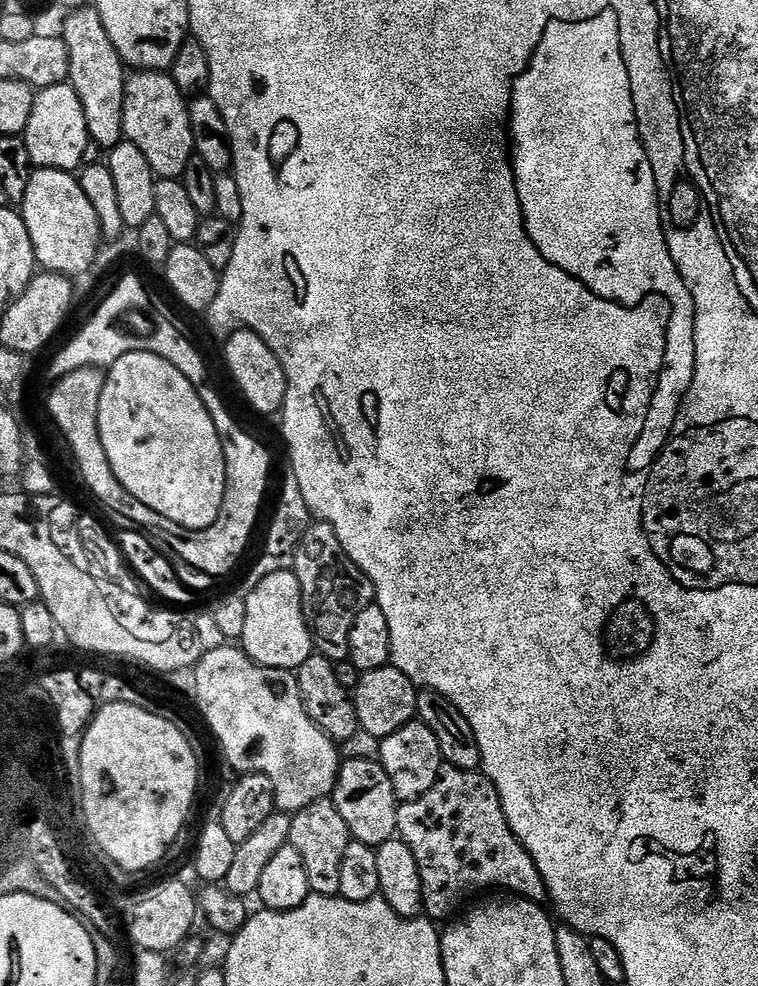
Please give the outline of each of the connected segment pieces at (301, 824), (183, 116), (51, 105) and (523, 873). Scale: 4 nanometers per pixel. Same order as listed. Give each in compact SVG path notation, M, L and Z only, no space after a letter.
M331 799L319 800L292 816L290 843L306 866L306 882L310 882L310 893L318 896L339 896L338 874L342 870L342 858L346 846L353 840L346 826L346 818L338 812Z
M136 70L125 79L124 139L146 154L146 162L150 162L159 179L183 177L186 166L192 161L196 143L190 126L186 93L178 90L171 74Z
M71 83L55 84L49 88L41 88L36 92L34 110L30 110L30 122L22 133L26 142L26 150L30 150L30 158L36 168L53 168L63 172L75 173L82 165L82 154L89 142L86 130L86 114L82 110L82 102L72 88Z
M445 767L434 782L434 786L426 790L426 794L422 794L416 800L400 804L396 831L399 839L406 841L410 850L414 850L414 858L422 874L424 912L433 921L441 922L440 920L444 919L447 921L453 915L451 912L471 892L480 892L483 888L508 888L504 890L517 896L523 896L525 900L537 902L548 900L546 882L534 858L524 849L522 842L510 828L496 783L490 777L485 776L483 771Z

